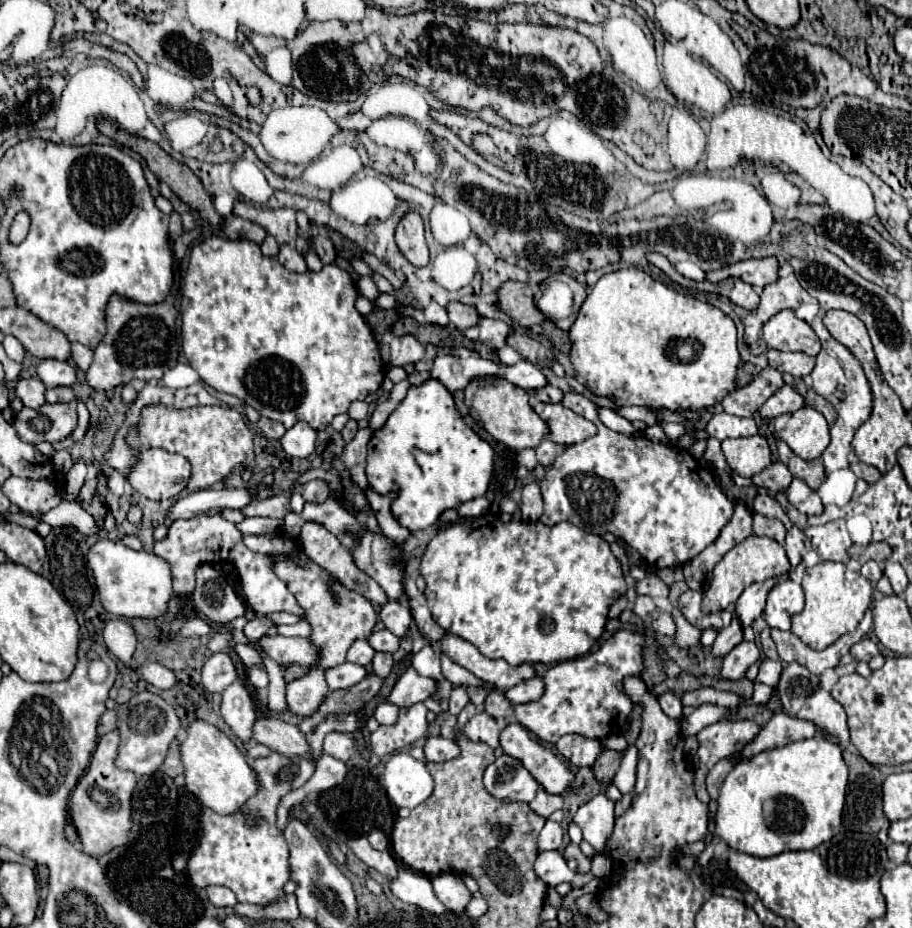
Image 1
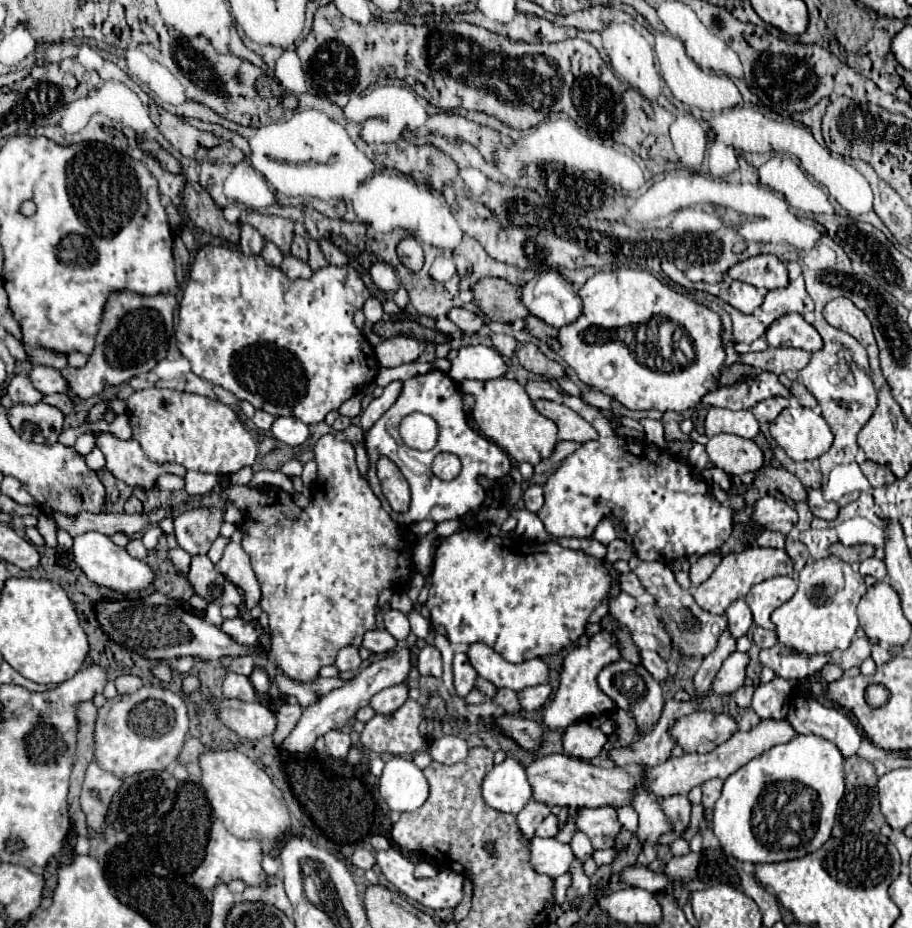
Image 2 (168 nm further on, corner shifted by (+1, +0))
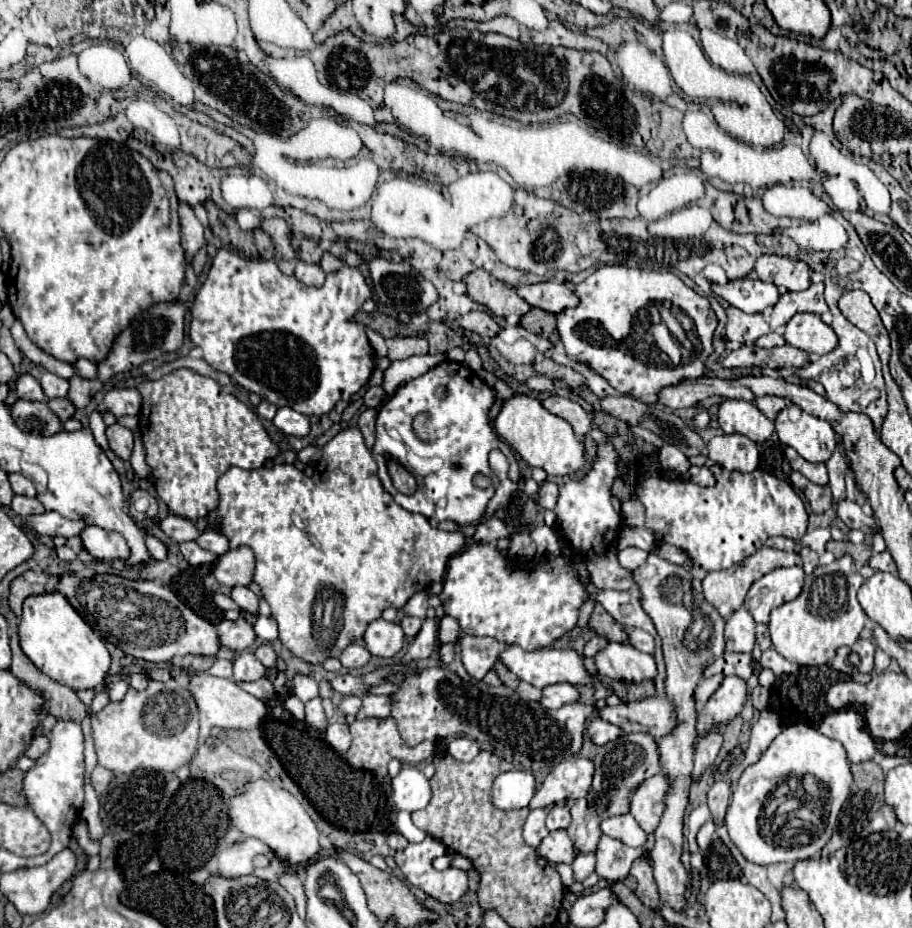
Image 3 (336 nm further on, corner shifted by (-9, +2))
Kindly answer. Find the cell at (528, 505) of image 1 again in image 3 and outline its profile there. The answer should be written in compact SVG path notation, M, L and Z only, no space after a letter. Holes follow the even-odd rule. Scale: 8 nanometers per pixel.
M542 482L540 484L540 498L538 498L538 506L542 508L550 508L554 510L558 500L558 484L556 482Z

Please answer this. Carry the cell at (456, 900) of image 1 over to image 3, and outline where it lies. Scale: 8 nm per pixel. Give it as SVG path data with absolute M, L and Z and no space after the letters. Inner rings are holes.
M426 836L424 842L409 843L404 850L398 850L394 860L398 864L398 868L404 872L406 880L410 884L414 884L416 888L424 890L426 894L430 894L432 898L444 902L444 904L452 904L456 900L462 898L462 894L468 890L468 876L464 870L458 870L458 868L446 868L446 870L436 870L432 866L432 860L440 857L444 854L444 844L432 836Z

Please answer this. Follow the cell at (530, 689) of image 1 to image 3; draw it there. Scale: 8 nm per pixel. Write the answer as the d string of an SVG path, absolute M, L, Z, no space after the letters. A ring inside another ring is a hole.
M552 684L548 688L544 688L544 696L540 700L540 704L544 708L560 708L564 704L572 704L580 698L578 688L572 684Z

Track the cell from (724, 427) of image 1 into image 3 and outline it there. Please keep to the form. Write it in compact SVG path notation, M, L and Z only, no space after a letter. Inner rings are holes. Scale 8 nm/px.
M746 400L722 402L718 410L718 422L726 434L744 434L754 442L764 442L774 432L774 422Z

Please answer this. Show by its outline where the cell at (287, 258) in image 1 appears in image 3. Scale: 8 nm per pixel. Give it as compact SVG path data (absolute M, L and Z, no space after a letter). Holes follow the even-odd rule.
M302 260L296 262L296 270L294 270L294 276L304 282L306 286L314 286L314 288L320 288L324 284L324 278L326 274L322 272L322 268L318 264L306 264Z

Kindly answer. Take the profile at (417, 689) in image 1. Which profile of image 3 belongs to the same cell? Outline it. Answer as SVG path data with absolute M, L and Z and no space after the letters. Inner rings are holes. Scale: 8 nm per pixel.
M364 696L362 708L356 714L356 720L366 718L388 718L390 716L390 698L388 696Z

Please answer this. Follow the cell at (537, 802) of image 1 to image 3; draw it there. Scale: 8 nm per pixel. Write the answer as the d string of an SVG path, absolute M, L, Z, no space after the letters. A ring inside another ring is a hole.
M540 808L540 810L530 810L528 818L526 818L526 824L524 824L524 840L532 846L532 848L538 848L542 838L548 834L548 828L544 824L546 820L546 810Z

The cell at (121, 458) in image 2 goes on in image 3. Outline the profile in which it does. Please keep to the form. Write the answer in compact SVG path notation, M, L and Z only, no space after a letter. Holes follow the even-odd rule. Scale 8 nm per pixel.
M120 424L106 426L106 440L108 440L110 448L116 452L116 456L120 456L122 460L130 458L134 436L132 436L132 432L128 428L124 428Z

